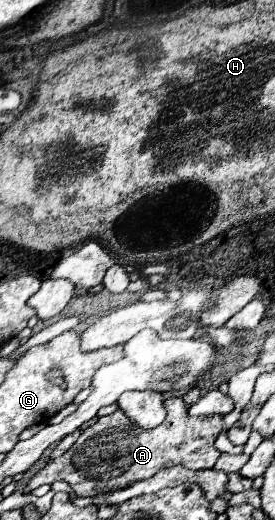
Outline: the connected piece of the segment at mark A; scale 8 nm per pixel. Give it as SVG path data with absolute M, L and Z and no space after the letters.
M167 397L165 409L165 421L151 431L141 429L121 409L117 409L113 415L97 419L97 423L87 427L63 457L49 461L27 483L25 493L31 493L39 485L51 485L53 481L61 479L67 481L79 497L93 497L99 489L127 487L133 481L149 479L157 471L173 465L183 465L187 469L213 469L221 455L215 449L215 439L223 429L223 417L189 417L185 403L179 397Z

